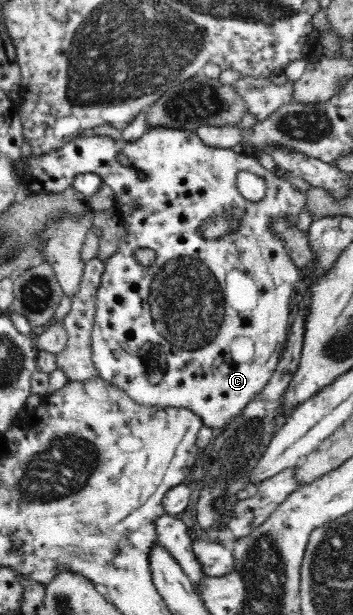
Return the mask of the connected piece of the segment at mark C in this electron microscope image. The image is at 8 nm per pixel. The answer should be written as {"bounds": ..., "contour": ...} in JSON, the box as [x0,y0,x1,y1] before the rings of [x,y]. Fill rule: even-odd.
{"bounds":[20,127,307,434],"contour":[[[149,127],[136,141],[125,141],[124,139],[114,140],[110,136],[96,135],[92,132],[85,133],[84,136],[78,135],[70,143],[63,146],[58,151],[44,155],[44,157],[30,157],[28,165],[24,167],[24,173],[20,179],[22,192],[27,190],[33,195],[44,193],[61,193],[68,186],[72,186],[74,179],[84,173],[92,173],[100,176],[106,185],[110,185],[115,194],[115,208],[119,217],[124,222],[124,236],[120,237],[118,251],[111,254],[105,261],[106,271],[104,271],[100,287],[96,292],[96,313],[94,323],[92,323],[92,335],[90,335],[90,348],[92,348],[92,362],[96,368],[96,374],[106,383],[122,390],[128,397],[132,398],[138,405],[154,406],[157,409],[168,409],[167,407],[176,407],[177,409],[188,409],[202,420],[202,426],[210,427],[215,434],[225,430],[234,419],[244,415],[248,403],[259,394],[264,386],[274,375],[277,363],[280,361],[285,341],[288,333],[288,315],[290,315],[291,295],[294,291],[294,285],[299,281],[299,270],[292,261],[287,243],[278,237],[271,229],[271,225],[276,220],[286,218],[288,222],[296,225],[298,216],[304,213],[307,207],[307,192],[302,192],[287,180],[275,177],[272,172],[265,169],[259,159],[249,153],[234,153],[227,148],[207,147],[201,142],[194,130],[178,130],[171,127]],[[240,171],[250,171],[258,177],[266,180],[267,190],[264,199],[260,201],[250,201],[238,191],[238,173]],[[212,216],[237,216],[244,217],[242,229],[236,231],[236,235],[226,236],[221,240],[206,241],[198,235],[200,224]],[[138,249],[152,249],[155,253],[155,260],[152,265],[145,267],[141,265],[135,252]]]}

